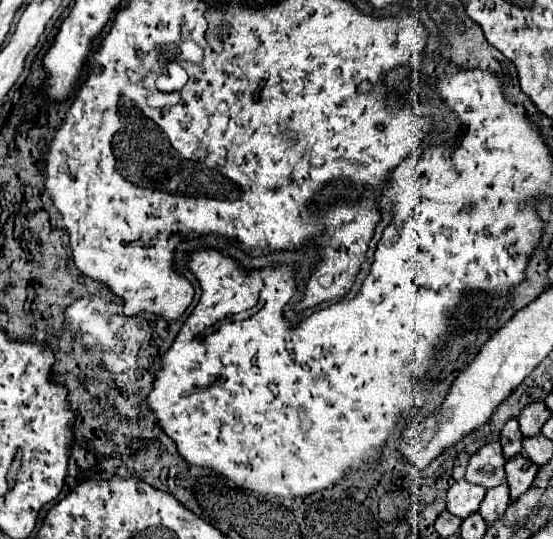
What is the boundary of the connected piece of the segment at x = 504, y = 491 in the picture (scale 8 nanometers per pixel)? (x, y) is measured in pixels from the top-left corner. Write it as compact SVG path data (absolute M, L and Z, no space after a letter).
M504 483L504 485L498 485L496 489L488 489L488 491L486 491L486 497L484 497L484 501L480 503L478 513L486 519L486 523L492 523L492 521L496 521L498 517L504 515L508 503L510 503L508 483Z

